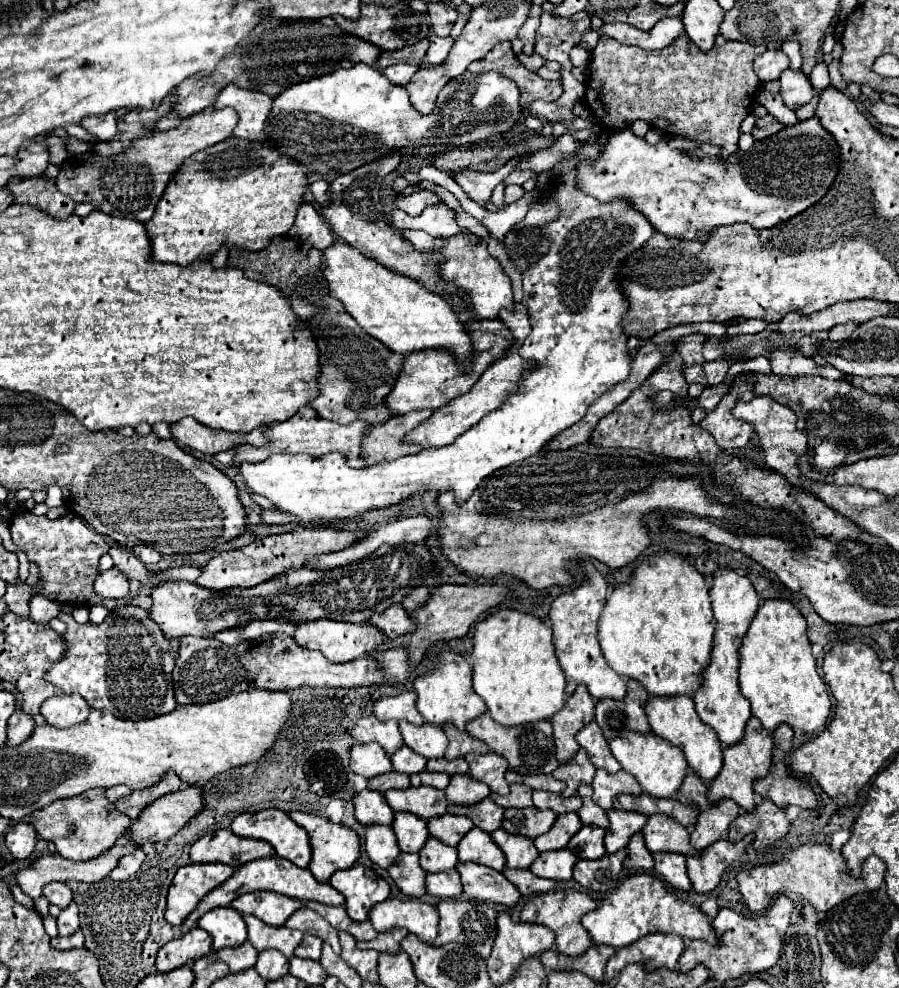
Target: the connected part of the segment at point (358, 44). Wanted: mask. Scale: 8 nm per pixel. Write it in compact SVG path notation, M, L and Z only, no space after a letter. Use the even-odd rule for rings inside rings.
M268 16L248 34L248 38L244 38L244 42L234 48L234 52L220 60L212 74L184 80L184 84L180 84L180 88L172 92L172 96L176 98L174 114L188 118L204 108L210 108L224 84L236 84L240 88L252 88L268 96L278 96L292 84L324 76L338 68L352 68L360 62L374 66L378 58L380 50L376 46L342 32L332 18L282 20Z

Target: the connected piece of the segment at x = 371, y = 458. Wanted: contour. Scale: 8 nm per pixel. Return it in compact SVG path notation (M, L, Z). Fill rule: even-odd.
M418 410L408 412L404 416L394 416L386 424L380 424L368 432L364 432L362 452L360 456L366 460L366 466L380 464L384 460L396 460L406 454L416 454L418 446L404 444L402 438L420 422L424 422L432 412Z

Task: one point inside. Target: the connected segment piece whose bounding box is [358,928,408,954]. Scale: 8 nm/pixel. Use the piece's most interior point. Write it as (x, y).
(389, 941)

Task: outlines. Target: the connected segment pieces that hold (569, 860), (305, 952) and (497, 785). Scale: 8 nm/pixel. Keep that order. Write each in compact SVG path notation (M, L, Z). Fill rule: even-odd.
M568 848L564 850L556 850L556 852L542 852L534 864L532 864L532 872L540 878L550 878L550 880L570 880L572 878L572 868L576 864L576 856L572 852L568 852Z
M304 934L302 942L294 950L294 956L310 958L310 960L320 960L320 950L322 950L322 940L312 936L312 934Z
M488 752L488 754L468 754L464 756L466 762L470 764L470 776L476 780L482 780L490 786L492 792L496 794L508 794L508 782L504 778L506 770L508 770L508 762L504 758L500 758L496 752Z

